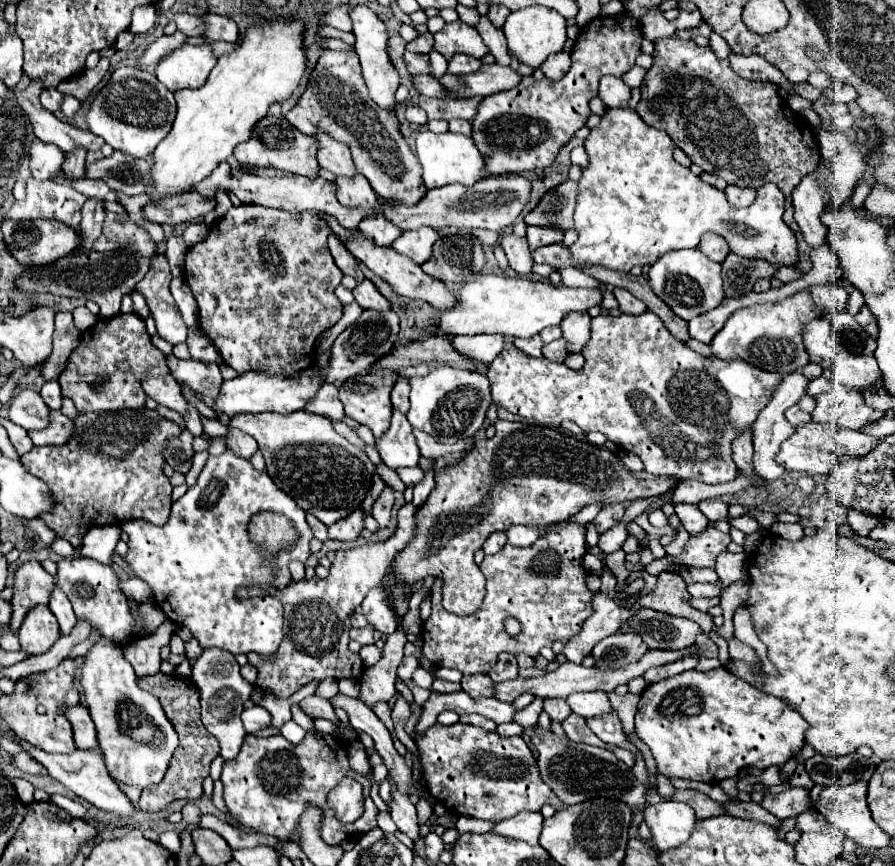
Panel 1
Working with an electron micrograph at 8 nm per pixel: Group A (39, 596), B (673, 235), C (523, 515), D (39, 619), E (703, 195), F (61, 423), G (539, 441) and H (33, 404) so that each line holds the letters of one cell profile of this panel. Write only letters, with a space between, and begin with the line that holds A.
A
B E
C G
D
F
H

